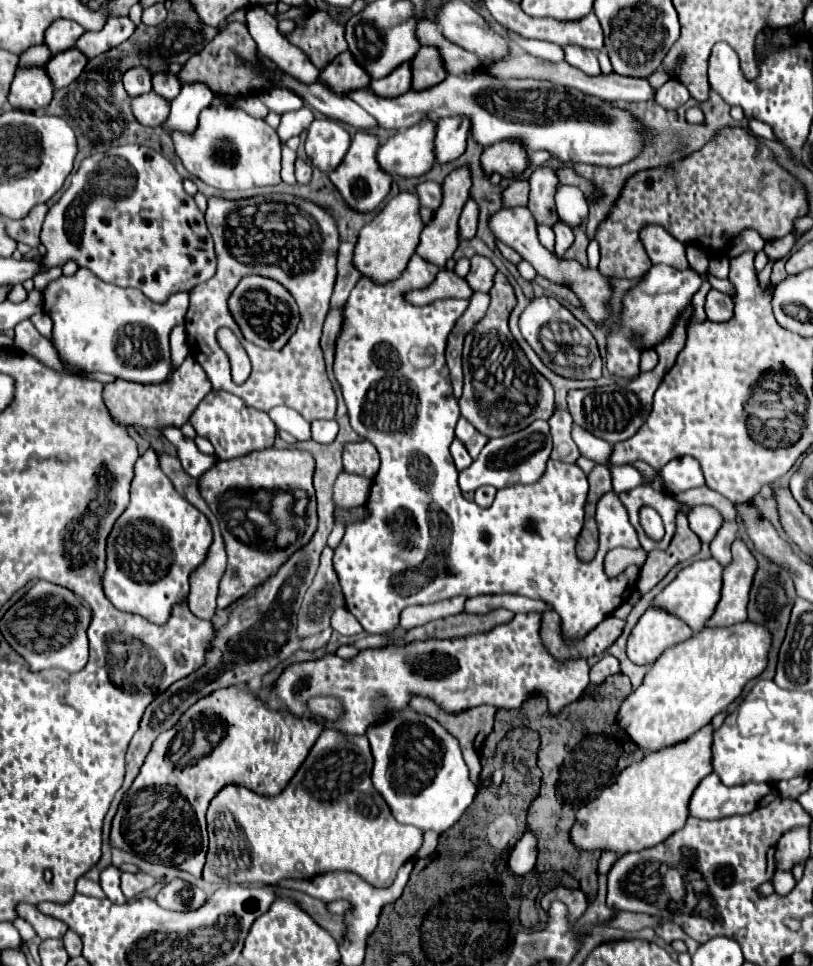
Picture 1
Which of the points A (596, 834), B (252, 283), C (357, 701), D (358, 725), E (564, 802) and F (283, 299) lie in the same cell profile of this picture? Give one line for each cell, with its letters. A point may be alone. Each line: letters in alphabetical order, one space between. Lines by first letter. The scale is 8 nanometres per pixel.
A
B F
C D
E

